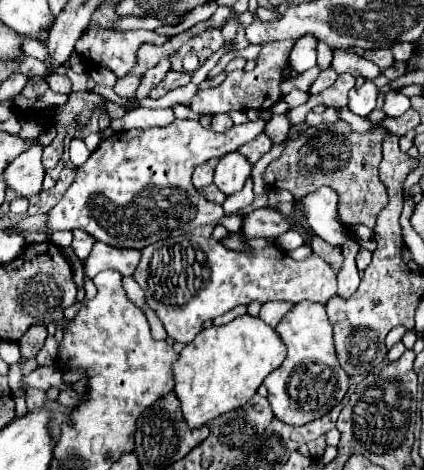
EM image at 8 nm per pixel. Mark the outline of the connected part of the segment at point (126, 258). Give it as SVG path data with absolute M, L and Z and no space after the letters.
M96 243L92 253L84 261L84 277L94 279L96 273L104 269L116 269L120 275L132 275L140 261L140 251L136 249L116 249L104 243Z

